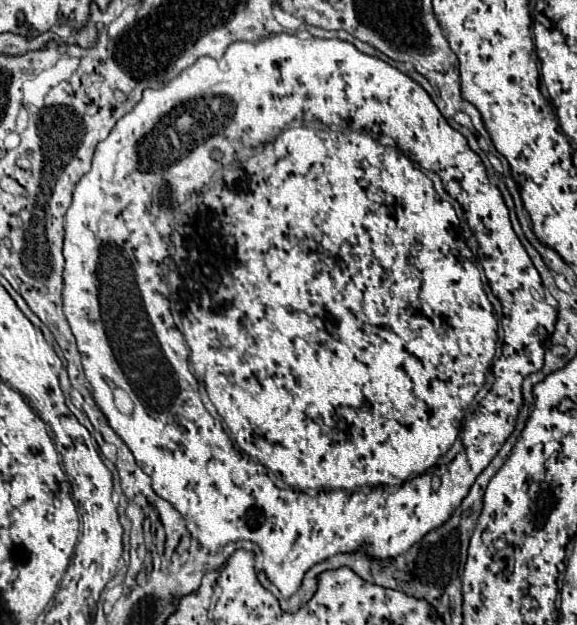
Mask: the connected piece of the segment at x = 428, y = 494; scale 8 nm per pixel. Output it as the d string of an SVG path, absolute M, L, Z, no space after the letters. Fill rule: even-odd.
M271 33L271 35L263 37L263 39L259 39L257 43L251 43L251 41L235 41L235 43L231 43L231 45L227 47L227 51L225 51L225 55L223 55L221 59L199 57L191 67L183 69L175 79L171 79L171 81L165 83L163 87L159 87L159 89L145 89L145 91L143 91L143 99L141 99L125 117L121 117L121 119L117 121L117 125L113 127L113 131L109 133L109 137L97 145L89 173L85 173L85 175L77 181L77 185L75 185L73 201L71 201L71 205L69 205L69 209L67 209L67 215L65 215L63 257L65 257L65 265L63 265L63 311L65 311L65 317L67 317L67 321L69 321L69 327L71 327L73 335L75 335L75 339L77 339L77 349L79 349L79 353L81 353L81 365L83 365L85 377L87 377L87 381L89 381L89 385L91 385L93 399L95 399L97 407L101 409L101 413L105 415L107 423L111 425L111 429L115 429L115 433L117 433L117 435L125 441L125 445L131 449L131 453L133 453L137 465L151 477L151 481L153 481L153 483L151 483L151 489L153 489L161 499L169 501L169 503L181 513L181 517L185 519L185 525L187 525L191 537L199 543L199 547L203 547L207 553L213 555L213 553L219 553L227 543L235 543L237 539L247 539L247 541L257 543L257 545L261 547L261 551L263 551L263 557L265 557L265 561L263 561L265 575L267 575L267 579L281 591L281 595L283 595L285 599L289 599L293 593L299 591L301 581L303 581L303 575L305 575L313 565L323 563L323 561L327 561L329 557L333 557L333 555L337 555L337 553L365 553L365 555L367 555L369 559L373 559L373 561L395 559L395 557L407 553L407 549L409 549L411 545L419 543L427 533L439 529L439 527L453 515L453 511L455 511L455 509L461 505L461 501L467 497L467 493L469 493L473 481L477 479L477 475L491 463L491 459L499 453L499 449L503 447L503 443L507 441L507 437L513 433L515 421L517 421L517 415L519 415L519 409L523 407L521 383L523 383L523 379L525 379L527 375L531 375L531 373L535 373L535 371L539 371L539 369L543 367L543 357L545 357L545 351L547 351L547 345L549 345L549 337L547 337L547 335L551 335L551 331L555 329L555 321L557 321L557 309L555 309L553 305L545 303L545 297L543 297L543 295L545 295L545 289L543 289L541 277L539 277L539 273L537 273L535 265L531 263L531 259L529 259L525 247L521 245L519 237L515 235L515 231L513 231L513 227L511 227L509 211L507 211L507 205L505 205L505 201L503 201L503 197L501 197L501 191L487 179L487 173L485 173L485 169L483 169L483 161L479 159L479 155L477 155L475 151L469 149L467 139L447 123L447 119L439 113L439 109L437 109L435 103L431 101L429 93L427 93L419 83L415 83L411 77L407 77L407 75L401 73L399 69L391 67L389 63L381 61L379 57L365 55L365 53L361 53L355 45L351 45L351 43L347 43L347 41L339 41L339 39L319 39L319 37L299 39L297 35L289 35L289 33ZM297 119L301 119L303 123L311 123L311 121L305 121L305 119L319 119L319 123L331 125L331 127L335 127L335 129L331 129L331 127L317 129L317 127L307 127L307 125L295 127L295 129L285 129L285 125L289 125L289 123L293 123L293 121L297 121ZM337 129L355 129L355 131L367 131L367 133L355 133L355 131L353 131L353 133L343 133L343 131L337 131ZM175 133L179 135L179 139L181 139L183 143L175 143ZM371 135L389 135L389 137L393 137L393 141L395 141L395 145L397 145L399 149L389 147L389 145L381 145L381 143L377 141L377 137L371 137ZM409 157L411 157L421 169L435 171L435 173L441 177L441 181L443 181L447 193L461 203L461 207L463 207L463 211L465 211L465 217L467 217L467 223L469 223L469 227L471 227L471 233L473 233L473 237L479 241L479 257L481 257L481 265L483 265L483 269L485 269L485 275L487 275L487 279L489 279L491 293L493 293L493 295L501 301L501 305L503 305L501 325L503 325L505 337L503 337L501 357L493 363L495 383L493 383L491 391L487 393L487 397L481 401L481 405L475 405L469 415L467 415L467 409L469 409L471 401L475 399L477 391L485 385L487 373L489 373L489 369L491 369L491 361L493 361L493 357L495 357L499 317L497 317L497 313L495 313L495 309L493 309L493 305L491 305L491 301L489 301L489 297L487 297L487 293L485 293L485 289L483 289L481 269L475 265L477 259L475 259L475 255L471 253L471 249L467 247L467 239L465 239L463 233L461 233L461 221L459 221L459 217L457 217L453 205L451 205L449 201L443 201L443 199L437 195L437 191L433 189L431 179L429 179ZM173 199L183 201L183 205L179 205L179 213L175 213L175 229L171 231L171 223L173 223L171 205L173 205ZM167 247L169 247L169 263L163 265L163 269L165 269L163 279L167 281L167 285L169 285L169 289L171 289L169 301L171 301L173 317L175 317L175 309L179 309L179 317L181 317L179 329L181 329L181 331L179 331L179 329L175 327L175 323L173 323L173 317L171 317L171 311L169 311L169 301L167 301L169 289L167 289L167 285L163 285L163 279L161 279L161 261L167 261ZM533 289L539 291L539 299L533 295ZM185 343L187 343L187 347L189 347L191 367L193 367L197 379L203 381L209 401L215 405L217 413L219 413L219 415L223 417L223 421L227 423L235 445L237 445L241 451L245 451L251 459L249 459L245 453L239 453L239 449L235 449L235 445L231 445L231 437L227 437L227 433L225 433L225 429L223 429L223 421L213 419L213 417L207 413L207 409L203 407L201 397L199 397L199 383L197 383L197 379L193 377L193 373L191 373L191 369L189 369L189 363L187 363L187 347L185 347ZM113 387L123 389L123 391L131 397L131 401L133 401L133 405L135 405L135 409L133 409L131 415L123 415L123 413L115 407ZM465 415L467 415L467 425L465 425L463 437L461 437L461 441L463 441L463 451L457 455L457 459L453 459L453 461L447 463L445 467L439 467L441 457L451 449L451 445L453 445L455 439L459 437L461 425L463 425L463 421L465 421ZM263 465L265 465L269 471L273 471L281 481L285 481L289 487L293 487L295 491L293 491L293 489L279 489L279 487L267 477L267 471L265 471ZM307 489L319 489L319 491L331 491L331 493L319 493L317 497L309 497L309 495L305 495L305 493L299 493L299 491L307 491Z

